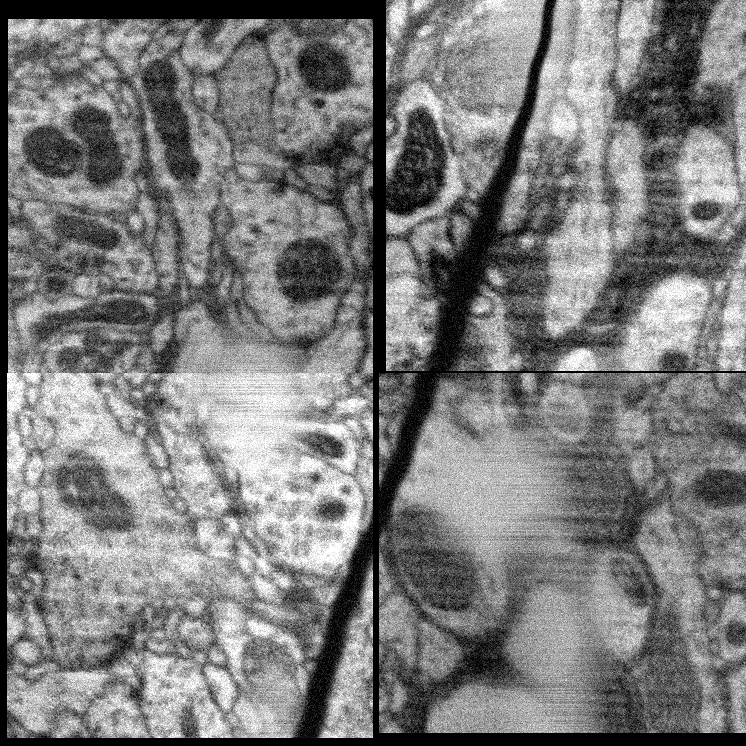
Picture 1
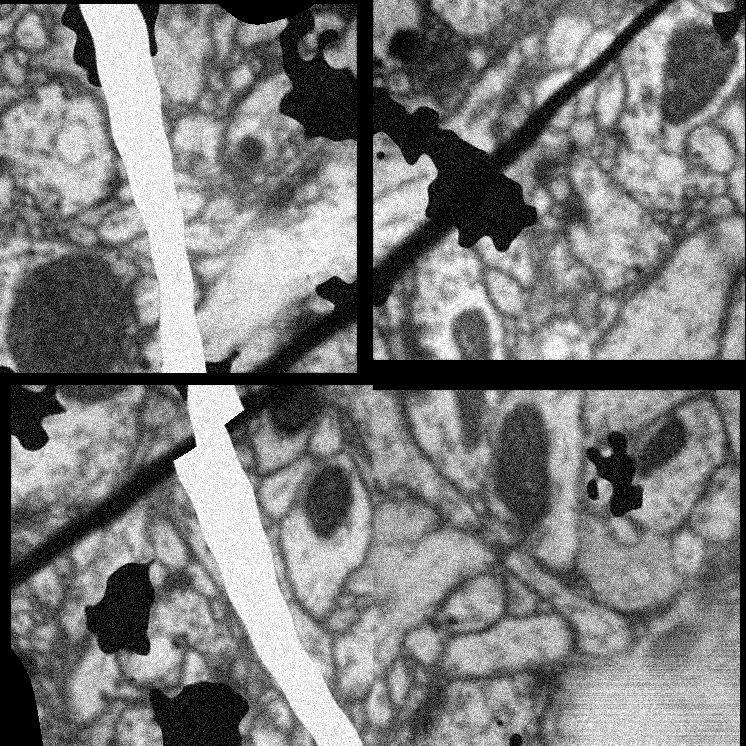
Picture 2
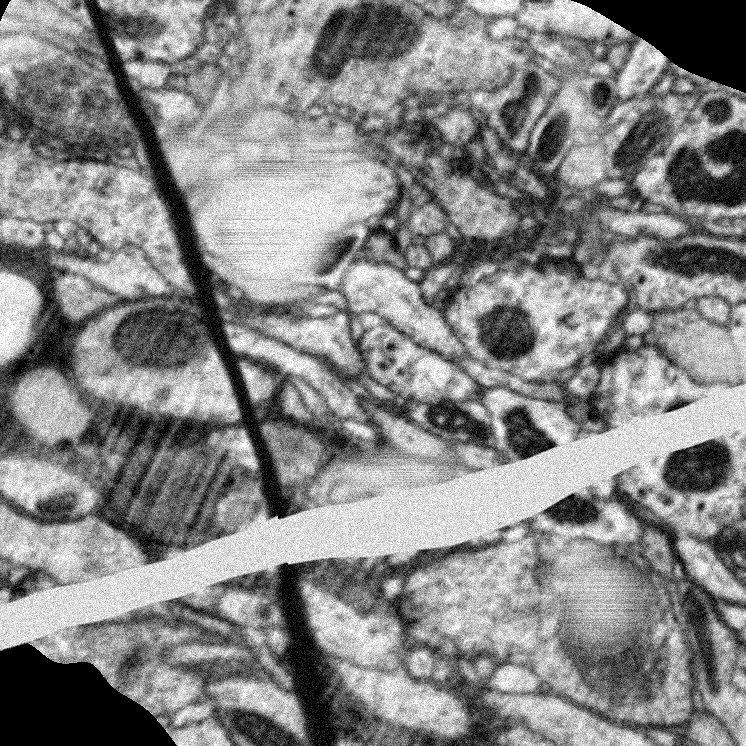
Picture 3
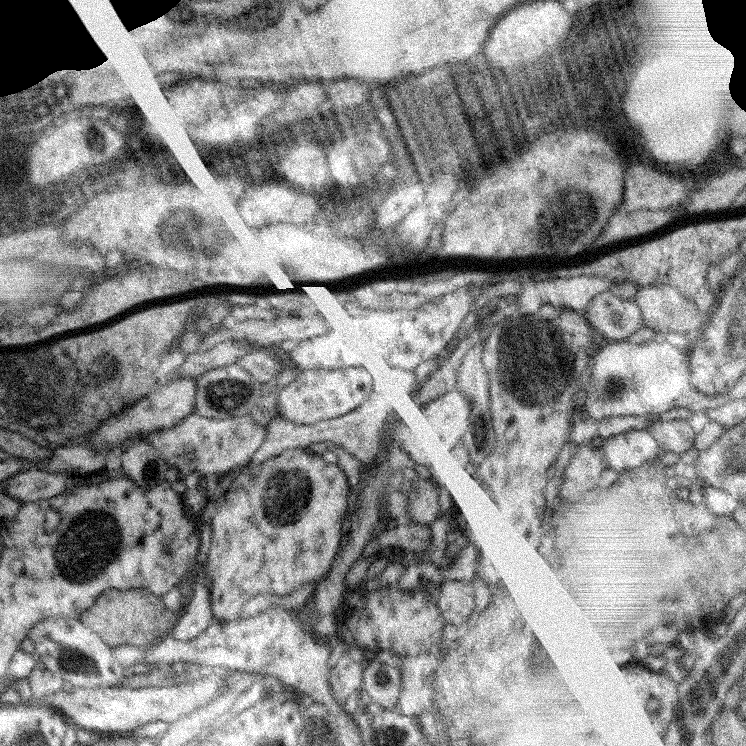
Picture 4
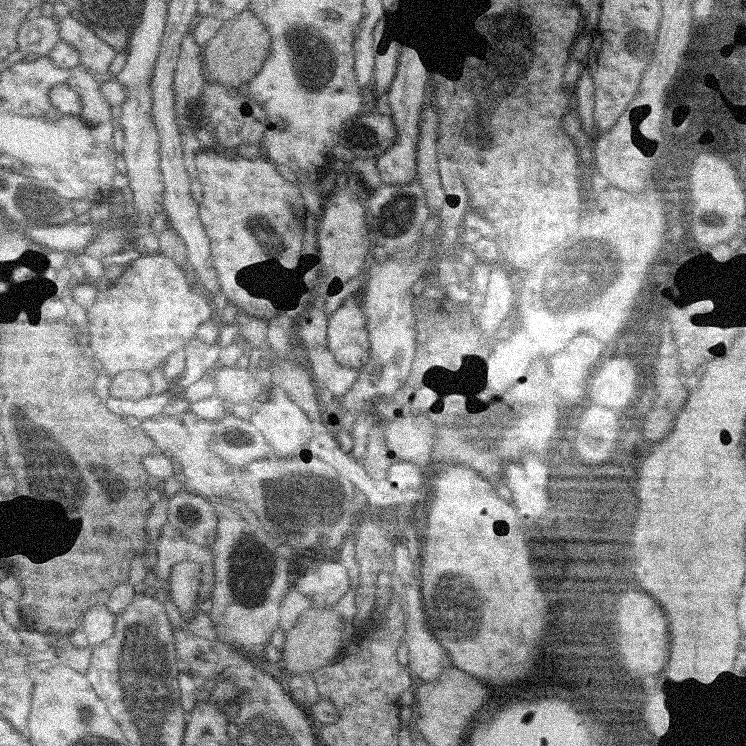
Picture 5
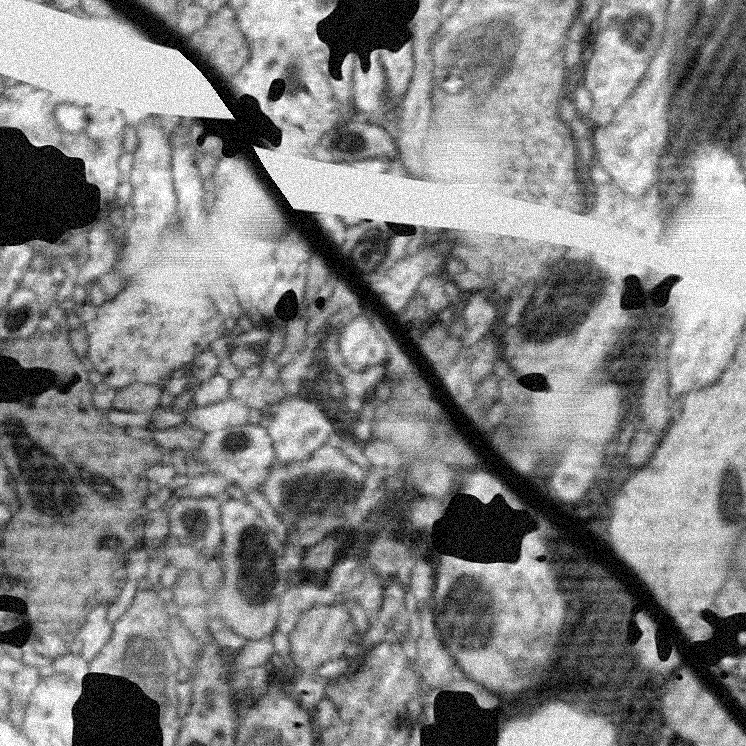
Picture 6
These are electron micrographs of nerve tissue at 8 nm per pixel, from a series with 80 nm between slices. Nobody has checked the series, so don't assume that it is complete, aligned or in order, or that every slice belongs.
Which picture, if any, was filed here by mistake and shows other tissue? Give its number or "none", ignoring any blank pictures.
2

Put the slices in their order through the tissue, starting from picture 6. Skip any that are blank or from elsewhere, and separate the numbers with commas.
6, 5, 4, 3, 1

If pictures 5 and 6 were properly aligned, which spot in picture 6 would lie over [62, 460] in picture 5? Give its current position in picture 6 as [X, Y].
[63, 475]

